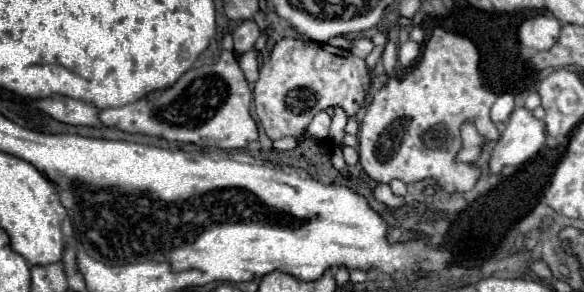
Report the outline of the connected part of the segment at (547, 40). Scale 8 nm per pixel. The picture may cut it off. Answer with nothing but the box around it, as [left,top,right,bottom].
[518,16,560,50]

